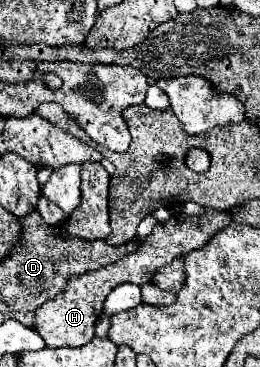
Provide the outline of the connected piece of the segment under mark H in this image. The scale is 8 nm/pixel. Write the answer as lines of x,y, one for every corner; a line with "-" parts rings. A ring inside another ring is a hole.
206,209
206,213
202,217
188,217
184,213
174,213
170,217
170,221
158,223
146,239
140,239
138,251
134,251
134,253
122,257
120,261
110,263
98,271
72,277
72,281
68,281
64,291
60,291
54,299
42,303
36,309
34,329
40,333
40,337
46,341
48,347
82,347
82,345
86,345
88,341
94,339
96,319
102,315
104,301
114,287
118,287
122,283
134,283
134,285
148,283
152,279
152,275
158,271
158,267
170,263
178,255
186,255
194,249
200,249
216,233
226,229
226,225
230,225
230,223
232,223
232,215
226,211

